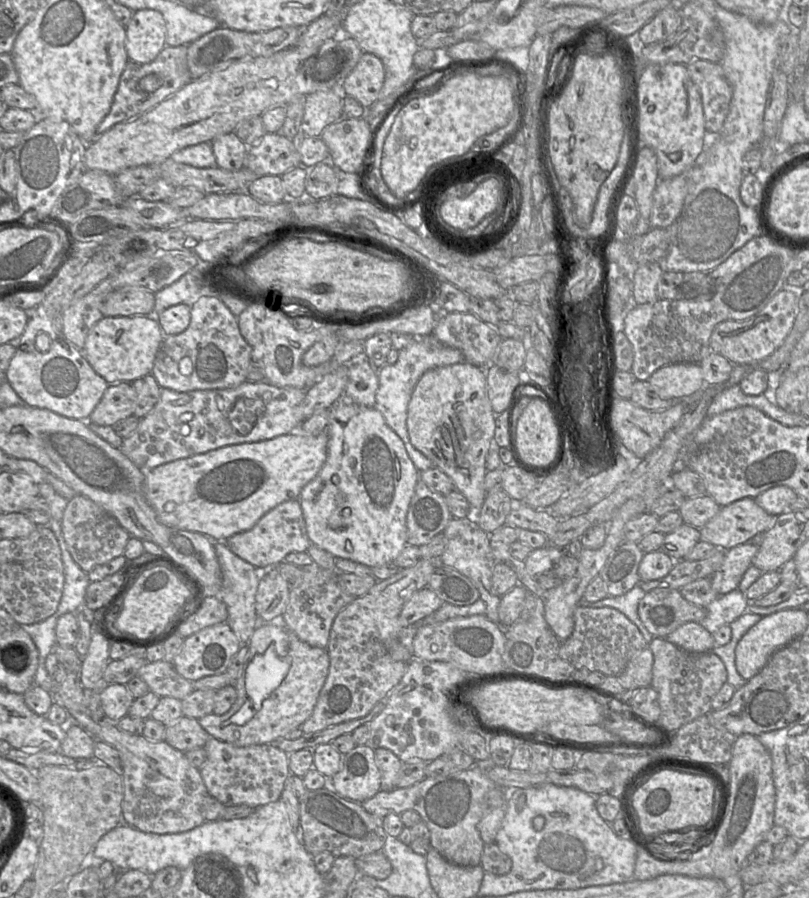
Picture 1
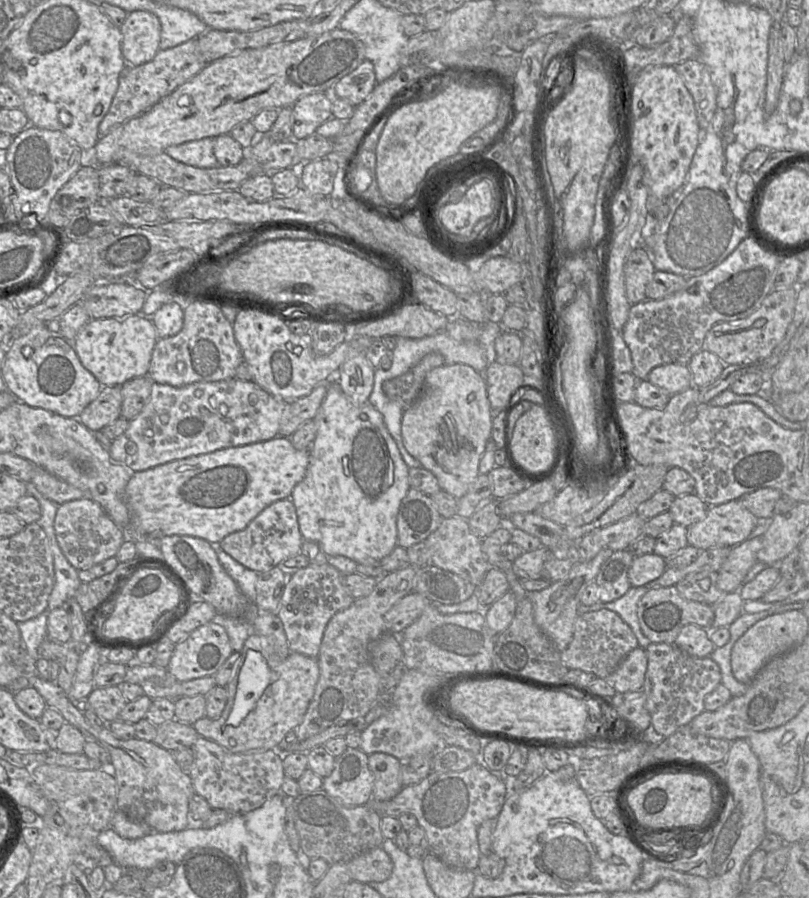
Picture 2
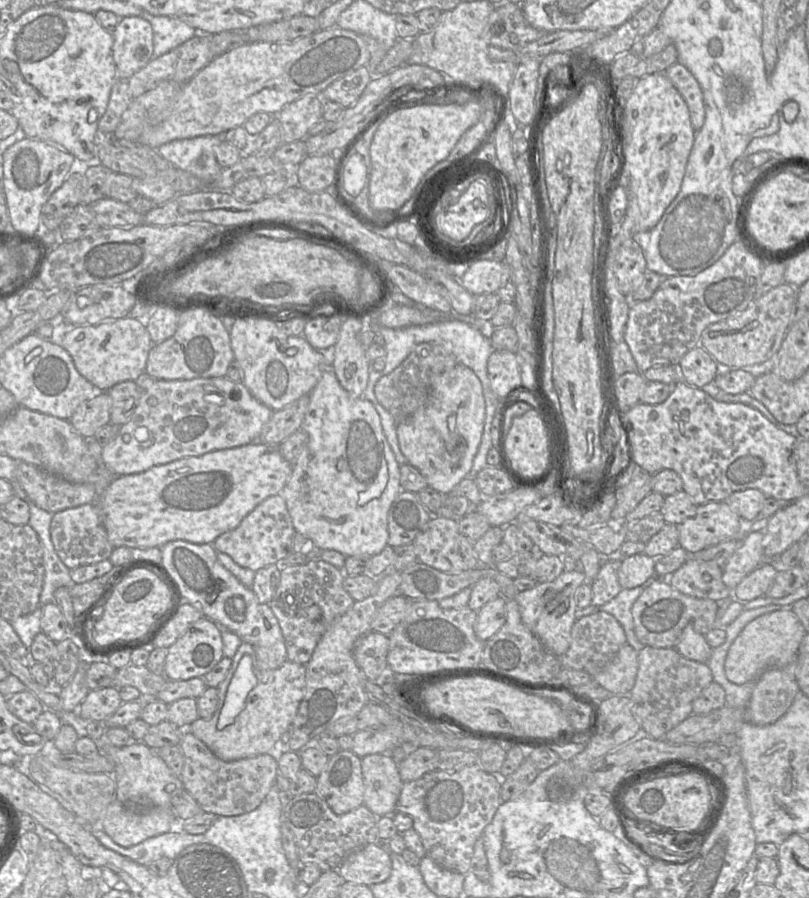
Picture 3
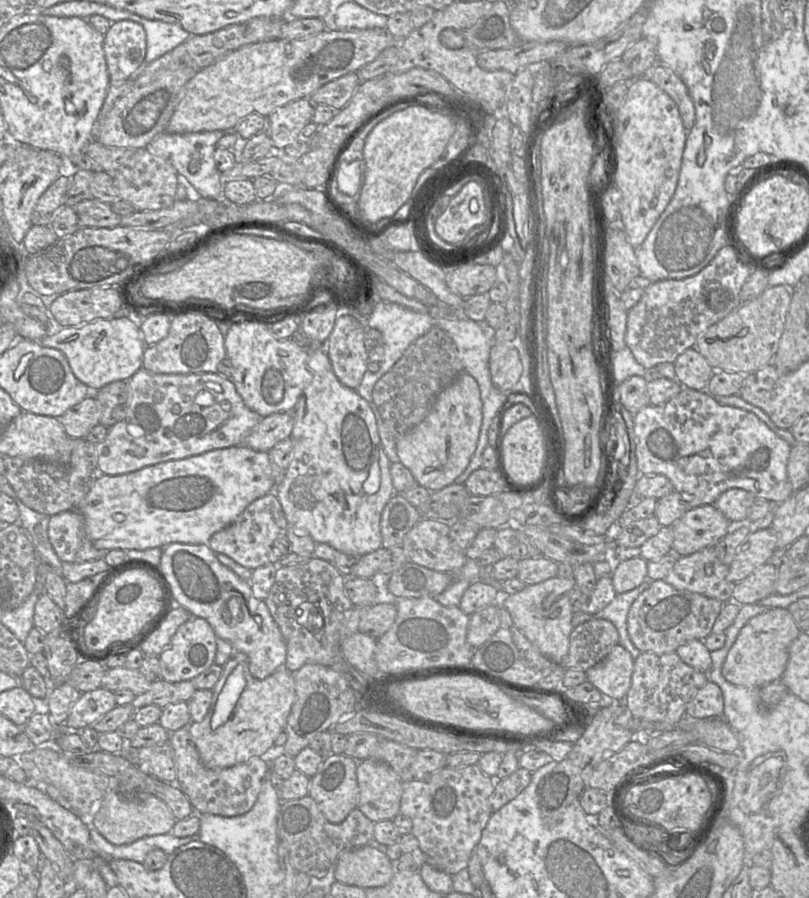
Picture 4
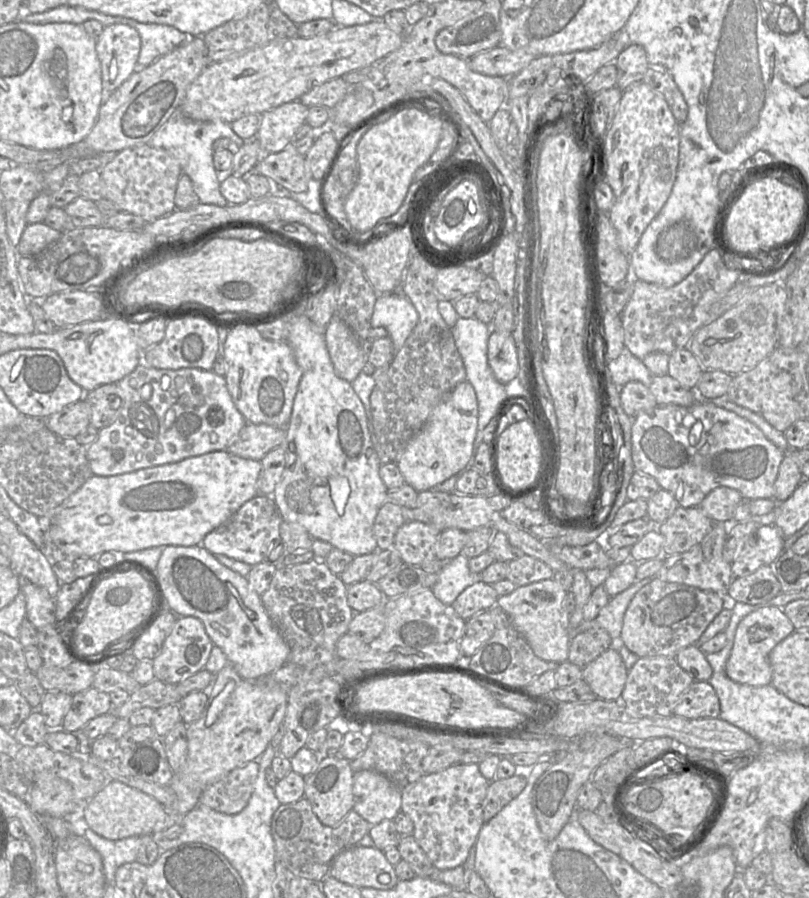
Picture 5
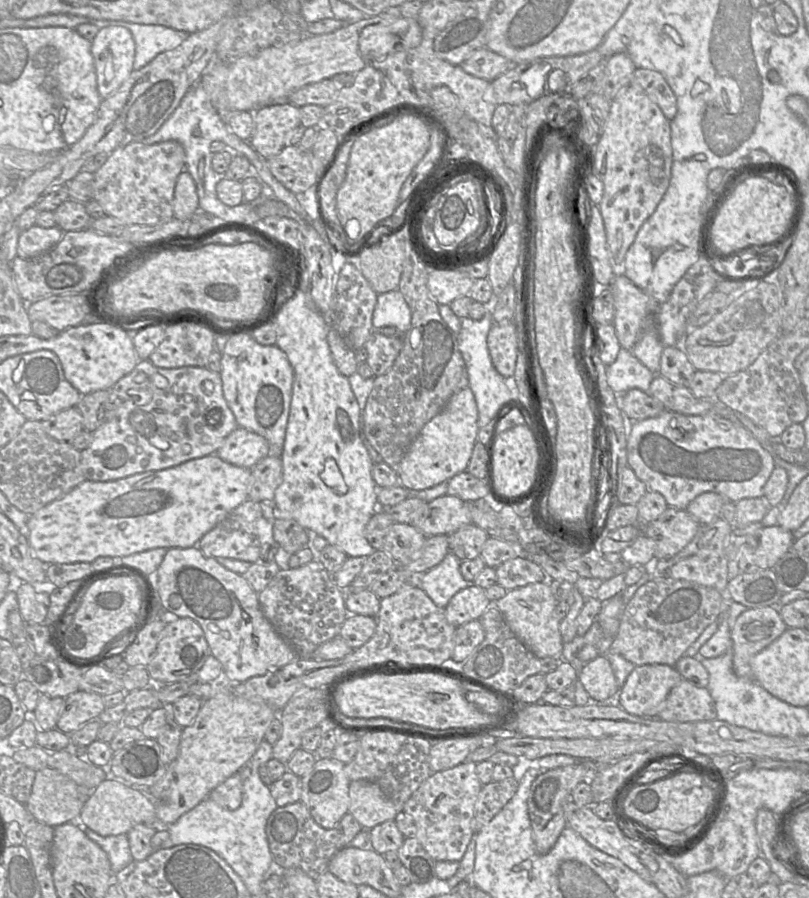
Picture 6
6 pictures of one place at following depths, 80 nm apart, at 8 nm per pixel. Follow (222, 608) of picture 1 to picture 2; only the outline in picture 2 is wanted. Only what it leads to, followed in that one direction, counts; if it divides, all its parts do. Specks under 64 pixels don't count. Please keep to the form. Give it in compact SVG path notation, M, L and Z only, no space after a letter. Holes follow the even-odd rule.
M189 602L184 613L164 632L161 641L167 638L177 644L188 637L195 629L217 619L214 607L205 602Z

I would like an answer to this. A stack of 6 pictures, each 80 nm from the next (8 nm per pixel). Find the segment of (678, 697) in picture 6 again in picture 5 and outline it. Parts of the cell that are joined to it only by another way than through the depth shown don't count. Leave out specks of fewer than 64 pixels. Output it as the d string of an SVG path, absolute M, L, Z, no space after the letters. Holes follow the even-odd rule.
M694 681L673 710L673 715L691 719L717 718L719 714L719 698L708 681Z

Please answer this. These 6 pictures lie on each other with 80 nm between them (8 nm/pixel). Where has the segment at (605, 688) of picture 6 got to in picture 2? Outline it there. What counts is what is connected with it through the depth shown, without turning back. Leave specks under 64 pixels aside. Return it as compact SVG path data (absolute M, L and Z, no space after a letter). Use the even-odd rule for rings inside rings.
M637 647L605 678L618 693L642 690L647 670L646 650Z

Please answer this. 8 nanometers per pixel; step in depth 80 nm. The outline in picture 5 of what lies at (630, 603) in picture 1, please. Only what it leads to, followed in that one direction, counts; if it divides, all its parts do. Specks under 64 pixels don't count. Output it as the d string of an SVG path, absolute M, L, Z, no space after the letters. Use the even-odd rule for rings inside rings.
M647 577L643 580L636 581L625 591L611 597L608 604L600 610L598 615L590 621L583 621L578 627L569 629L569 645L572 637L592 628L605 629L611 639L609 649L617 651L628 669L628 671L638 661L639 657L629 651L621 639L621 631L625 612L636 593L644 586L648 585L654 577Z

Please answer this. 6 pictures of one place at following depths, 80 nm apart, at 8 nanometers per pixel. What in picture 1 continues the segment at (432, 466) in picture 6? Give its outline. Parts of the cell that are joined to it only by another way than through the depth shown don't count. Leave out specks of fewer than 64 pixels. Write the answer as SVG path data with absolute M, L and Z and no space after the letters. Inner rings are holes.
M466 361L425 372L416 384L407 409L407 430L411 444L442 470L454 483L455 490L465 496L476 515L486 497L484 478L486 456L495 432L495 413L488 397L485 369Z

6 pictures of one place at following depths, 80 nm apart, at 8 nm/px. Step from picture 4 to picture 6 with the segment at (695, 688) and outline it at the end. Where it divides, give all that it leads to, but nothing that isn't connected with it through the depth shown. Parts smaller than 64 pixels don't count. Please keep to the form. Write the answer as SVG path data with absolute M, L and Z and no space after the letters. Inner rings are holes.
M636 666L619 691L619 705L633 715L656 717L658 706L682 679L674 666Z

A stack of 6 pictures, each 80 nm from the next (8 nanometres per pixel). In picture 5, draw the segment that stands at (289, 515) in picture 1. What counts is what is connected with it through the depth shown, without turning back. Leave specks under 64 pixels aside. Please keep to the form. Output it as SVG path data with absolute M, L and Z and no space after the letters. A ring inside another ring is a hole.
M257 495L243 504L228 521L207 534L201 545L213 555L225 555L250 566L261 562L281 562L286 555L279 532L282 521L283 519L273 498L271 496Z

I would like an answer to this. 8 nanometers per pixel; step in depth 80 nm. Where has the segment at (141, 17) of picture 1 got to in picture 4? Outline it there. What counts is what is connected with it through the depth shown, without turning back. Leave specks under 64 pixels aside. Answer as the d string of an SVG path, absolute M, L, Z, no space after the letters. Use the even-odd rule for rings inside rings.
M131 20L113 22L104 34L103 49L110 83L123 82L146 65L146 32Z

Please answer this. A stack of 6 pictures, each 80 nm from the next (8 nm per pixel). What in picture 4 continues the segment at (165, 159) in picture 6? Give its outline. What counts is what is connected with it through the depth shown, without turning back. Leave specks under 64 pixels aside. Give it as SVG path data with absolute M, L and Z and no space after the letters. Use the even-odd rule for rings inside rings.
M146 148L137 149L116 172L107 172L113 178L120 198L135 207L136 211L160 210L171 206L175 201L175 194L179 184L176 170L163 158L151 154Z

